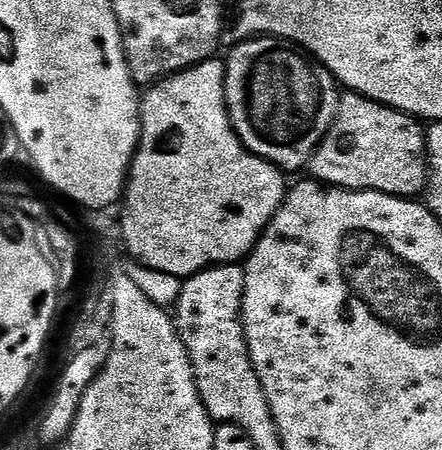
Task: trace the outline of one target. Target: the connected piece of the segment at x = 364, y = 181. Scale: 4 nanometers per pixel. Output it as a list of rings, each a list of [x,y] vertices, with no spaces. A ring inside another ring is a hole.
[[[343,93],[331,126],[314,150],[309,177],[339,190],[375,190],[381,194],[414,196],[425,185],[425,135],[411,115],[402,114],[362,94]]]

